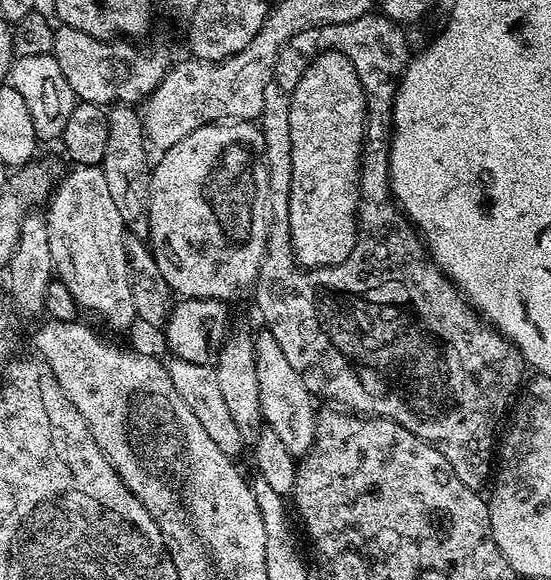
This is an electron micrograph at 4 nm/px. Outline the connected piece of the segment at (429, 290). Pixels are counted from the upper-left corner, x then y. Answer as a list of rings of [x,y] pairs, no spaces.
[[[300,32],[294,33],[294,37],[290,37],[290,41],[286,41],[286,45],[282,45],[282,49],[272,66],[270,81],[266,81],[266,94],[262,96],[262,113],[258,120],[258,126],[264,138],[264,164],[268,167],[268,200],[270,201],[273,216],[275,216],[272,227],[268,231],[262,265],[254,284],[256,307],[260,310],[261,317],[264,318],[263,326],[272,334],[274,341],[278,341],[282,353],[286,353],[286,361],[290,361],[294,373],[298,373],[298,377],[302,377],[302,385],[306,385],[306,389],[317,400],[329,399],[332,402],[329,404],[335,405],[337,408],[347,409],[349,412],[358,415],[389,419],[398,425],[402,425],[402,429],[410,429],[410,433],[414,433],[414,437],[422,437],[422,441],[426,441],[434,449],[438,449],[438,453],[442,453],[442,457],[446,457],[446,461],[450,461],[450,469],[454,469],[454,473],[458,477],[458,481],[462,481],[462,485],[475,489],[483,488],[483,483],[486,482],[485,484],[487,484],[489,482],[494,471],[494,448],[498,443],[498,428],[509,410],[514,396],[521,390],[522,384],[525,382],[526,374],[524,375],[524,371],[526,372],[526,364],[522,353],[511,341],[501,335],[495,327],[485,322],[477,314],[475,308],[468,304],[467,299],[459,300],[456,297],[456,292],[452,291],[452,287],[449,287],[448,283],[444,282],[440,275],[432,271],[432,263],[420,263],[420,243],[416,243],[416,239],[412,239],[412,231],[408,231],[408,227],[404,227],[406,220],[400,219],[400,208],[396,200],[367,199],[365,201],[358,215],[356,244],[350,253],[350,257],[346,257],[344,263],[335,263],[332,267],[303,269],[296,262],[296,254],[292,251],[292,237],[287,220],[288,198],[292,192],[290,101],[294,89],[298,89],[298,81],[302,81],[302,73],[306,73],[308,66],[312,64],[313,59],[319,54],[320,50],[317,44],[308,47],[308,39],[304,39],[304,35],[300,34]]]

